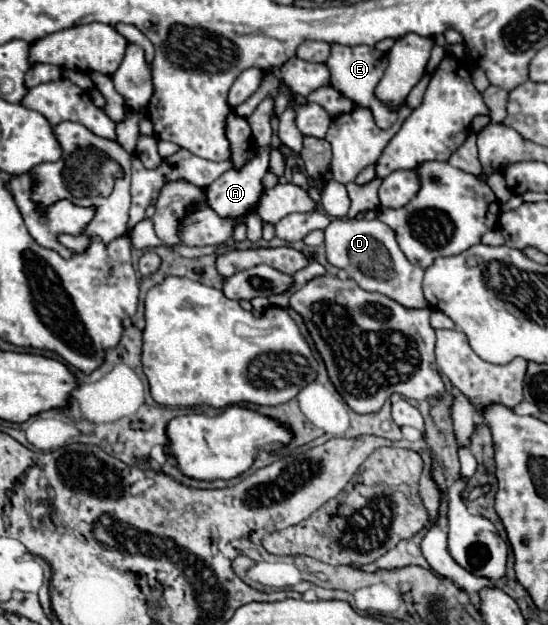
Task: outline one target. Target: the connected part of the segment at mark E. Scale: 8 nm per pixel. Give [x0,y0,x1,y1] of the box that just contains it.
[326,45,396,129]

